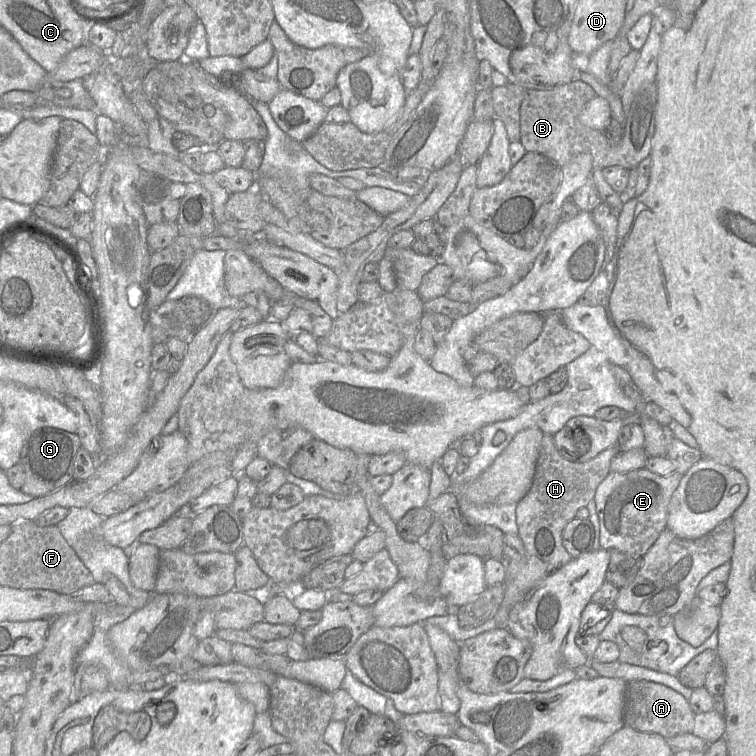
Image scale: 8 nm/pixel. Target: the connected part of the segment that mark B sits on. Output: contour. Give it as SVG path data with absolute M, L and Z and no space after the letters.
M580 79L551 89L527 89L520 106L521 143L526 151L543 154L560 168L578 154L586 152L592 156L593 170L611 165L637 168L643 159L651 155L658 100L657 83L643 84L635 93L625 118L622 138L616 145L608 142L603 131L591 129L579 120L584 105L595 96L592 87Z

